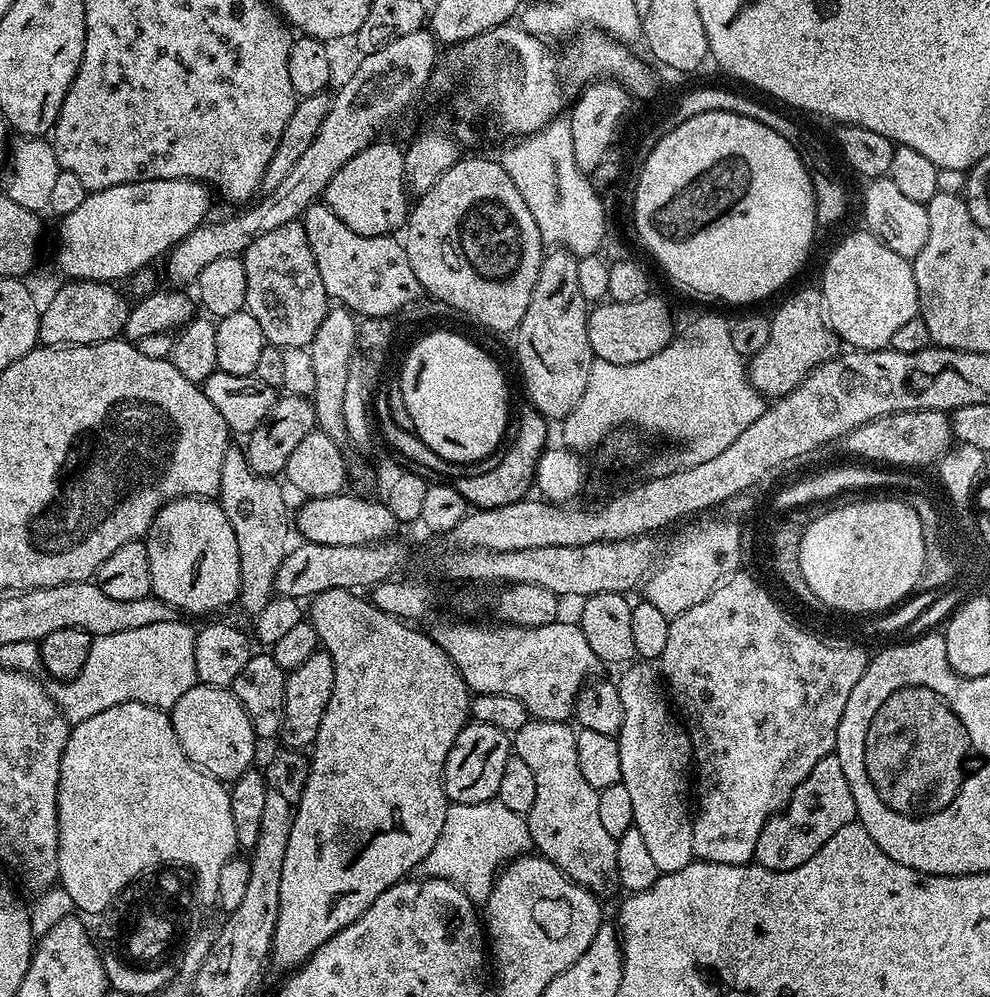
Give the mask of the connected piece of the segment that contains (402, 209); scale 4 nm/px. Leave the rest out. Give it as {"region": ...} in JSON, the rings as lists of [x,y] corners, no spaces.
{"region":[[[377,142],[366,146],[326,186],[322,197],[354,234],[359,236],[387,236],[405,227],[410,211],[410,193],[404,181],[404,153],[401,145]]]}

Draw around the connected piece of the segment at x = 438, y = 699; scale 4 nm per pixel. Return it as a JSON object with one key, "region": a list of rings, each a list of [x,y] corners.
{"region":[[[346,588],[326,590],[322,594],[311,597],[307,605],[307,619],[314,626],[316,639],[323,651],[332,655],[334,662],[334,690],[330,694],[330,702],[326,702],[326,714],[322,714],[322,726],[318,726],[318,738],[310,749],[308,777],[302,790],[302,798],[296,807],[296,817],[290,830],[290,843],[286,845],[286,862],[282,862],[282,886],[280,887],[280,913],[276,929],[272,934],[271,963],[280,968],[295,970],[305,964],[318,946],[322,946],[338,930],[350,926],[368,909],[390,886],[405,879],[411,868],[419,869],[425,858],[434,850],[434,842],[438,842],[438,834],[442,834],[442,822],[446,822],[446,810],[449,799],[444,792],[444,763],[448,757],[450,746],[454,746],[454,738],[463,730],[470,720],[470,693],[462,674],[450,662],[446,650],[438,646],[427,631],[419,632],[419,627],[405,622],[398,616],[391,616],[382,611],[371,599],[362,597],[355,591]]]}

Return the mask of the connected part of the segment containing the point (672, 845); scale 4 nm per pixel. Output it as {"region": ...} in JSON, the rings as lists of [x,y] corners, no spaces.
{"region":[[[633,662],[623,669],[624,672],[618,679],[616,689],[618,690],[618,698],[622,698],[622,726],[616,736],[618,742],[618,755],[622,758],[622,774],[620,775],[620,783],[626,786],[626,791],[630,793],[630,802],[634,806],[634,827],[641,831],[642,839],[646,842],[647,849],[650,850],[651,858],[654,866],[658,866],[660,873],[673,872],[674,870],[682,870],[686,865],[692,863],[694,857],[694,834],[692,833],[693,813],[690,811],[690,773],[694,768],[692,758],[692,740],[688,736],[688,730],[683,723],[674,715],[673,705],[670,703],[669,697],[666,695],[665,685],[662,683],[662,676],[659,671],[651,663]]]}

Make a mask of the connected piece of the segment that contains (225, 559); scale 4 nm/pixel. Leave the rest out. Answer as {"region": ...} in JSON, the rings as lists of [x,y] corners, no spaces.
{"region":[[[183,496],[164,504],[162,510],[158,510],[143,543],[150,562],[151,595],[169,604],[177,613],[202,616],[206,612],[216,612],[227,604],[237,603],[240,595],[238,538],[234,538],[234,526],[230,526],[230,518],[226,518],[222,506],[215,499]]]}

